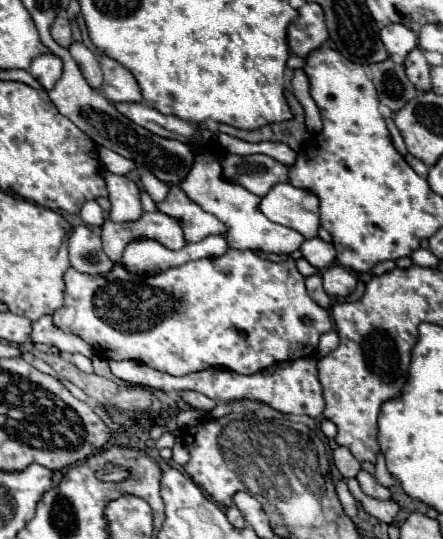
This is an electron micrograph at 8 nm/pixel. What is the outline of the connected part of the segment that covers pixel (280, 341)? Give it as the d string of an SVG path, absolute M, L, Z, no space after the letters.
M235 248L227 250L227 254L223 254L219 258L187 262L187 264L181 264L175 268L167 268L165 272L159 272L159 274L133 274L123 264L115 264L113 270L103 276L87 276L83 272L77 272L75 268L69 268L65 272L63 280L65 280L65 304L63 304L63 308L59 308L53 314L53 324L59 330L63 330L63 332L69 330L71 334L77 334L79 338L83 338L85 342L89 342L93 346L97 356L101 356L105 360L135 360L135 362L143 362L155 370L167 372L173 376L185 376L185 374L191 374L197 370L205 370L209 366L221 366L221 368L233 370L237 374L255 374L263 368L269 368L275 362L313 356L315 348L319 344L319 336L333 328L329 312L325 308L319 308L319 304L315 304L315 300L311 300L311 296L307 296L305 278L299 274L295 260L275 264L275 262L267 262L267 260L259 258L253 252L235 252Z

